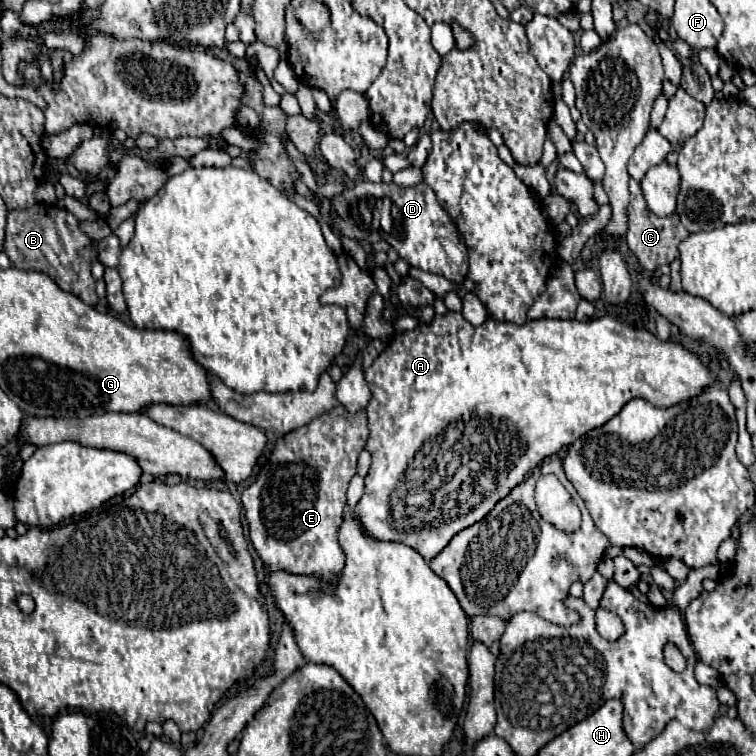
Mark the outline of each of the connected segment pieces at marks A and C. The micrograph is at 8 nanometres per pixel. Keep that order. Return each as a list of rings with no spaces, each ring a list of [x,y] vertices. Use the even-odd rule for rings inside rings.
[[[448,311],[444,315],[434,315],[430,323],[420,323],[412,331],[404,331],[392,339],[384,347],[384,351],[376,357],[376,361],[364,371],[366,383],[370,385],[372,399],[366,407],[368,413],[368,427],[370,427],[370,437],[366,443],[366,449],[372,455],[372,465],[366,475],[366,491],[358,505],[354,507],[354,513],[358,515],[362,527],[376,539],[382,541],[400,541],[406,543],[408,547],[416,549],[426,561],[436,557],[448,543],[450,539],[460,533],[464,527],[470,527],[484,519],[490,509],[504,499],[516,485],[520,485],[542,459],[558,453],[562,447],[572,445],[576,439],[586,435],[588,431],[604,425],[610,421],[630,399],[642,397],[650,401],[654,407],[672,407],[680,401],[688,401],[702,393],[702,389],[708,389],[716,379],[710,373],[708,365],[690,349],[676,341],[660,341],[654,333],[646,329],[634,329],[628,325],[622,325],[620,321],[612,317],[592,318],[588,321],[576,321],[576,319],[536,319],[536,321],[526,321],[524,325],[514,325],[506,321],[494,321],[488,317],[482,325],[474,327],[470,325],[462,313]]]
[[[634,179],[629,181],[630,205],[628,205],[628,213],[630,213],[630,221],[628,221],[628,233],[626,233],[626,243],[630,247],[630,251],[636,255],[638,263],[642,269],[654,273],[660,265],[670,264],[678,257],[678,245],[680,241],[684,241],[690,233],[686,231],[686,227],[680,223],[678,215],[672,217],[656,217],[654,213],[648,211],[644,195],[640,191],[640,183]]]

